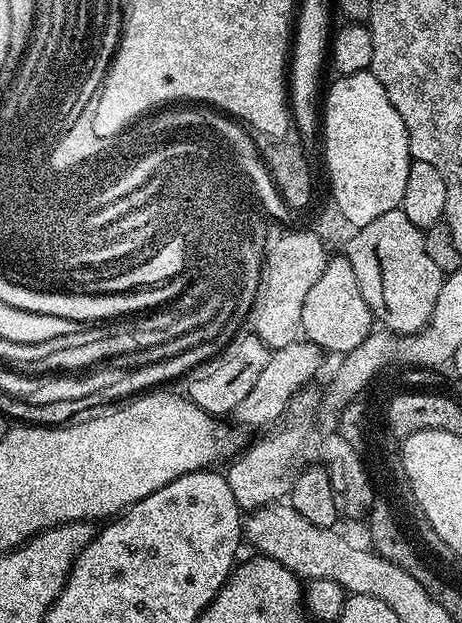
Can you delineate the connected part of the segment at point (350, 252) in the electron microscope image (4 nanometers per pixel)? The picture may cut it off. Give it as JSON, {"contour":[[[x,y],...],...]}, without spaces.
{"contour":[[[395,210],[380,214],[376,222],[368,222],[368,226],[357,229],[353,235],[350,245],[344,249],[344,255],[352,266],[352,274],[356,274],[360,294],[364,294],[364,302],[368,302],[375,321],[394,334],[419,332],[432,318],[432,310],[436,306],[436,298],[440,298],[440,286],[444,279],[440,266],[435,266],[428,255],[423,229],[412,226],[403,212]]]}

